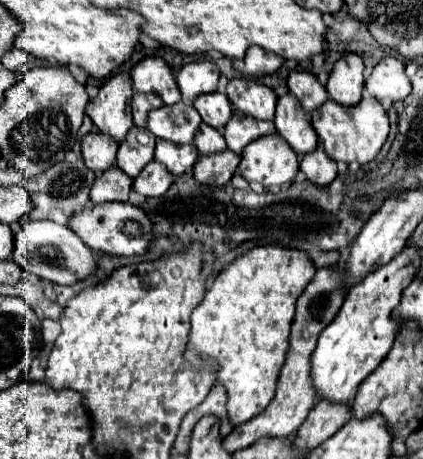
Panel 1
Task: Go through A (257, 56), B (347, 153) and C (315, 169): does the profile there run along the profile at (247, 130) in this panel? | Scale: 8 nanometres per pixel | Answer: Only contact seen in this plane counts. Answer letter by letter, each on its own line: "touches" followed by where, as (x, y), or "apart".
A: apart
B: apart
C: apart

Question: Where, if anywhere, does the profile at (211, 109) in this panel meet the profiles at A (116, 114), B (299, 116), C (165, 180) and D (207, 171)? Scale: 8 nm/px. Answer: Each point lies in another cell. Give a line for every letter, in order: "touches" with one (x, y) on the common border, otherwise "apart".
A: apart
B: apart
C: apart
D: apart

